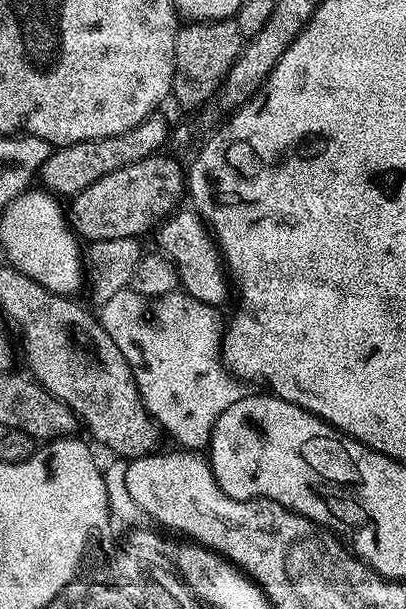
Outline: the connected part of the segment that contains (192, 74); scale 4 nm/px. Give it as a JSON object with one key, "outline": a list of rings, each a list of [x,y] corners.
{"outline":[[[235,19],[188,22],[177,31],[171,95],[184,108],[203,109],[224,83],[224,76],[240,57],[242,37]]]}

